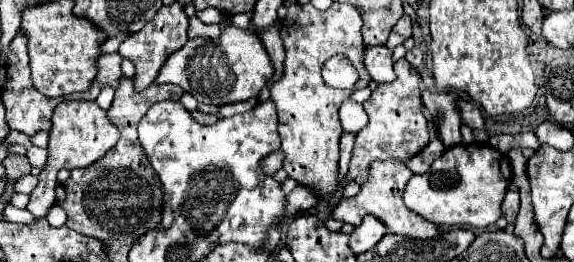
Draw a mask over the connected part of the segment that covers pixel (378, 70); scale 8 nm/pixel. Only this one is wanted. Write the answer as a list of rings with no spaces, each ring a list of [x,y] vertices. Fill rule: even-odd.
[[[376,45],[376,47],[366,47],[364,49],[364,65],[370,77],[376,83],[388,83],[394,81],[396,75],[392,71],[392,51],[386,45]]]

